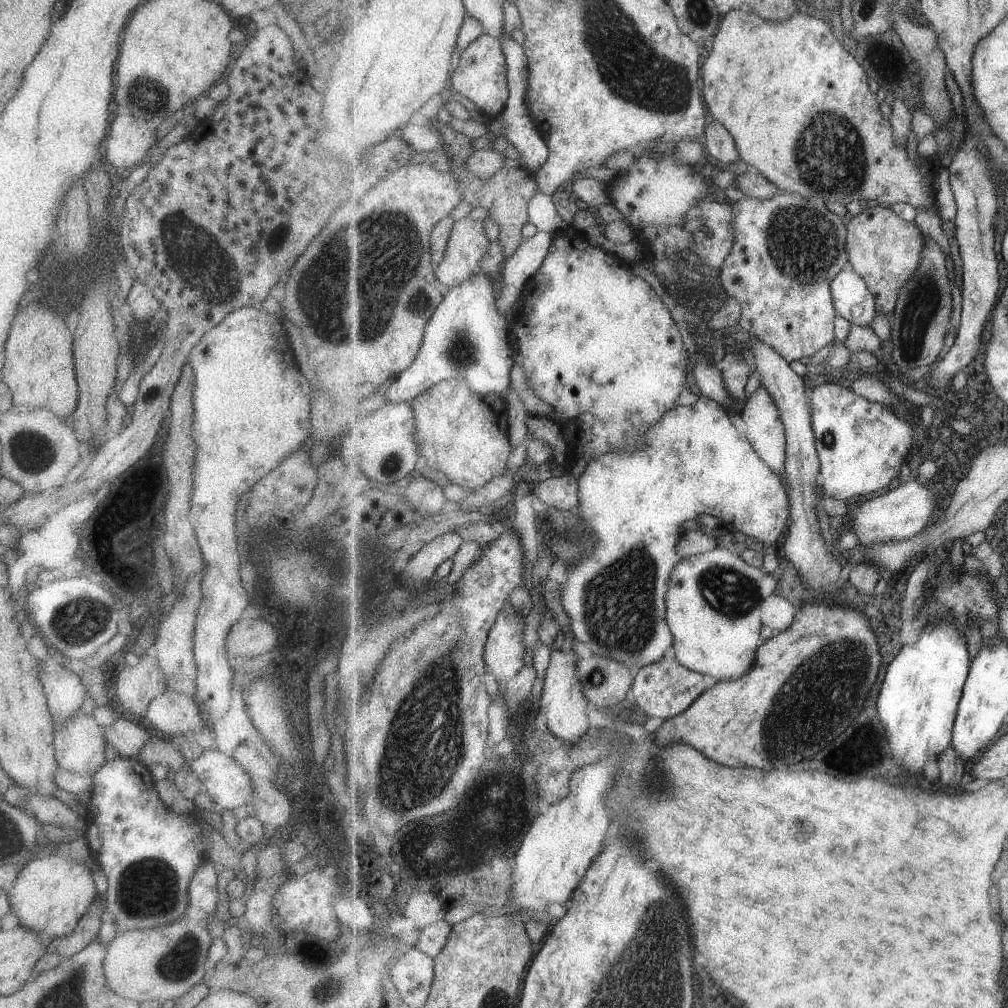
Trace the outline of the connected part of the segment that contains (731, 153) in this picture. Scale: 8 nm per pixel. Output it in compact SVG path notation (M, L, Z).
M714 118L707 129L705 149L710 156L722 163L741 160L737 141L723 121Z

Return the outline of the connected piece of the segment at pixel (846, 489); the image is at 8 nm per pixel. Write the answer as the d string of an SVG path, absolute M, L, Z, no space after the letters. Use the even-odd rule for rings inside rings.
M827 377L820 382L812 396L813 428L817 437L817 448L821 457L822 493L829 498L846 502L849 506L857 501L867 500L881 494L890 486L890 482L900 477L902 464L907 463L907 455L919 439L916 422L910 424L904 418L898 418L896 410L890 411L885 405L870 402L858 396L854 390L840 386L839 379Z

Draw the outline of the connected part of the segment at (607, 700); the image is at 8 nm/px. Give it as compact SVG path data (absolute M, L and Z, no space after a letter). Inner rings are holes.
M596 654L587 660L578 660L577 674L586 699L598 707L612 708L626 700L636 680L630 668Z

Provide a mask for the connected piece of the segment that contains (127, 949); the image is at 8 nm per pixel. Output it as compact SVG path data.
M188 916L159 928L118 933L107 945L103 961L106 987L138 1004L152 1000L160 1004L172 1002L185 996L208 974L211 941L206 920Z

